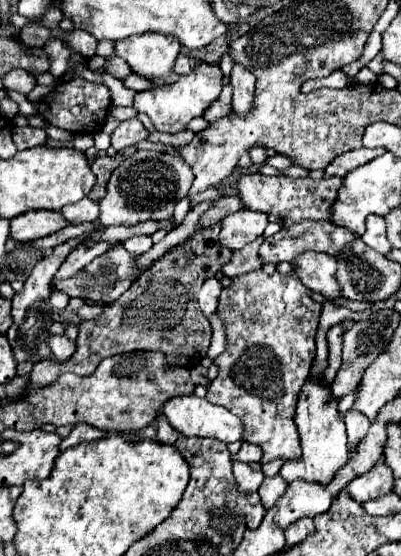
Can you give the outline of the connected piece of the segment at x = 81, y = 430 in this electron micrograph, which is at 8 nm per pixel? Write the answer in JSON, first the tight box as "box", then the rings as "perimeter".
{"box":[61,423,109,451],"perimeter":[[[87,423],[75,425],[73,431],[71,431],[71,435],[63,439],[63,443],[61,443],[61,451],[69,449],[69,447],[75,447],[75,445],[79,445],[79,443],[91,443],[91,441],[97,441],[97,439],[107,437],[107,435],[109,435],[109,431],[99,431],[99,429],[95,429],[95,427],[89,427]]]}

